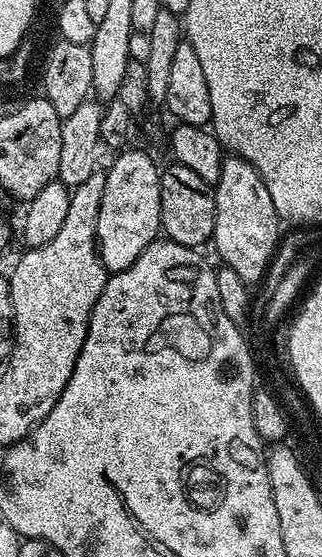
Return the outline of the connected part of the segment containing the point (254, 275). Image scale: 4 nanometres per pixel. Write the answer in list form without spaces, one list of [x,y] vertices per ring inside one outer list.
[[[232,160],[229,163],[222,161],[220,178],[217,184],[213,185],[213,189],[216,226],[212,237],[212,248],[218,251],[218,256],[222,259],[221,263],[227,268],[236,270],[237,277],[247,286],[258,286],[266,275],[270,260],[273,259],[280,241],[280,231],[278,232],[280,221],[276,206],[272,206],[272,194],[268,194],[268,186],[260,182],[260,179],[254,176],[254,172],[239,160]]]

